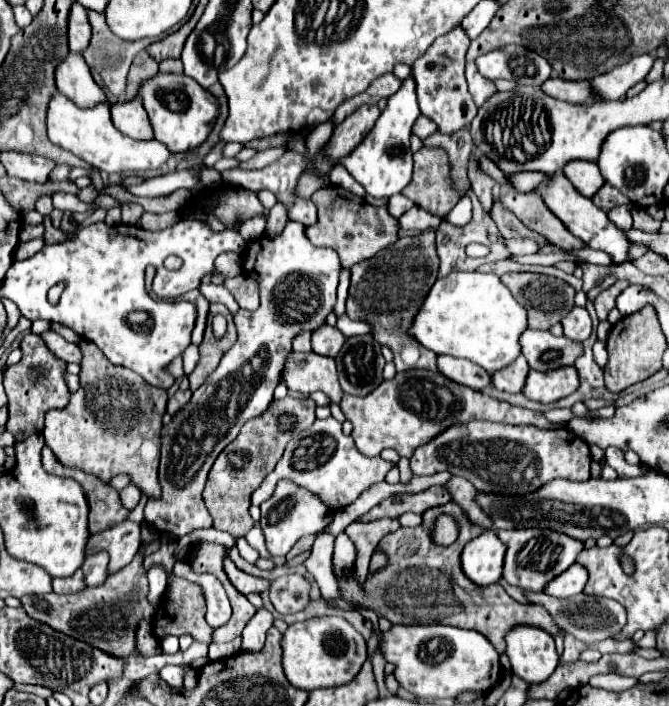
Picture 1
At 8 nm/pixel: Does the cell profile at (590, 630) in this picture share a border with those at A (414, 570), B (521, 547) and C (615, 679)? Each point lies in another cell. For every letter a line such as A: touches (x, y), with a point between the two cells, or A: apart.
A: touches (548, 612)
B: touches (534, 591)
C: apart

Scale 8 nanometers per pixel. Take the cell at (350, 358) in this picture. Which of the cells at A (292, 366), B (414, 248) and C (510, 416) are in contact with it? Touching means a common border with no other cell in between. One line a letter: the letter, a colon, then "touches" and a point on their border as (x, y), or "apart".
A: touches (337, 376)
B: touches (375, 339)
C: touches (365, 394)

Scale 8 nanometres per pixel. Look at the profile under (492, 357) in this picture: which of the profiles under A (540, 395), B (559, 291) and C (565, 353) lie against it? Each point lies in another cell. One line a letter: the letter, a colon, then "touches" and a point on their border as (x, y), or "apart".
A: apart
B: touches (516, 300)
C: touches (519, 341)

